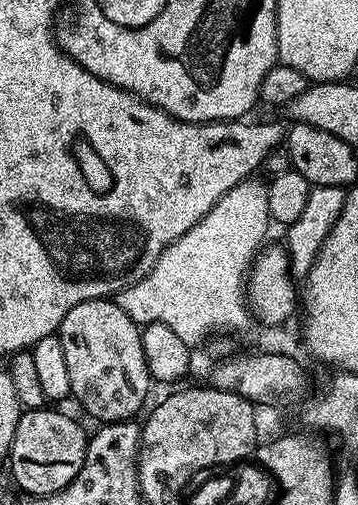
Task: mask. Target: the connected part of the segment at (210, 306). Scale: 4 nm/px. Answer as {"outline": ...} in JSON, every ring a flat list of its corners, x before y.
{"outline":[[259,179,241,181,232,191,228,191,218,200,216,207,196,223,180,239,176,239,156,259,152,271,144,279,132,283,132,287,124,287,116,300,120,311,128,315,138,326,150,325,152,322,164,323,184,339,184,343,197,347,201,341,209,339,213,333,242,333,252,322,252,314,246,299,246,283,258,250,267,244,266,232,272,226,272,218,268,211,267,182]]}

